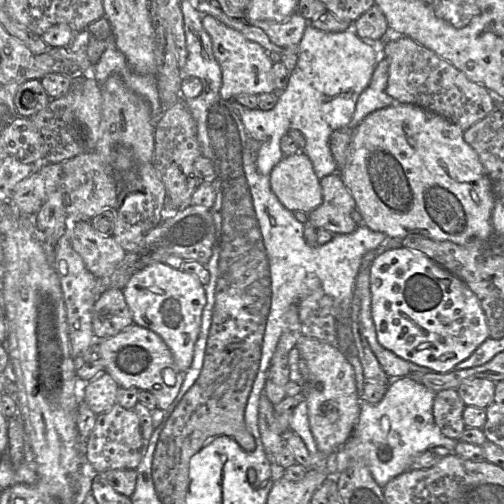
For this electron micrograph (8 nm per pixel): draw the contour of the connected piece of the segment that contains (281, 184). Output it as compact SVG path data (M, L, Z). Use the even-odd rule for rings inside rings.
M302 151L283 156L270 173L270 186L281 204L290 211L309 213L323 201L320 179Z

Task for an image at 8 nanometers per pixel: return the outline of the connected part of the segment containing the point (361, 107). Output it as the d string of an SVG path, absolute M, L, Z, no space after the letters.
M379 57L368 86L357 99L349 127L355 129L372 112L395 103L395 100L386 92L388 73L388 61L384 57Z

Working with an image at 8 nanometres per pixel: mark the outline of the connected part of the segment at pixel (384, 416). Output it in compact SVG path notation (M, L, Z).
M410 376L391 379L379 403L361 403L360 416L351 437L331 455L324 455L317 447L309 425L306 401L299 403L293 411L290 429L305 442L312 459L312 469L328 470L330 476L337 476L346 469L350 460L364 460L375 482L383 488L390 480L408 471L414 458L426 450L445 447L454 453L458 441L444 436L434 420L435 394Z

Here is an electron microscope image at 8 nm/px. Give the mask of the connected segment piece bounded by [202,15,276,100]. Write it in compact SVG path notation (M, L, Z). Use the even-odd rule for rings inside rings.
M211 15L202 16L202 25L211 38L213 54L222 71L220 96L223 99L235 100L241 93L261 94L276 91L272 76L273 62L269 58L269 52Z

